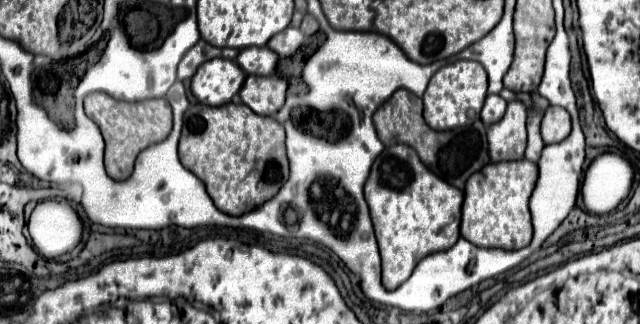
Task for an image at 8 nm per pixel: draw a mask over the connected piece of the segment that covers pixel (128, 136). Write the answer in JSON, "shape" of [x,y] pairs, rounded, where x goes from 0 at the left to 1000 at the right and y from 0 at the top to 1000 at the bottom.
{"shape":[[[147,284],[134,296],[131,340],[153,383],[163,420],[163,438],[166,438],[163,506],[166,506],[169,543],[178,556],[200,549],[206,537],[213,481],[225,457],[259,432],[269,401],[269,333],[256,302],[225,309],[225,315],[188,315],[163,284]]]}

